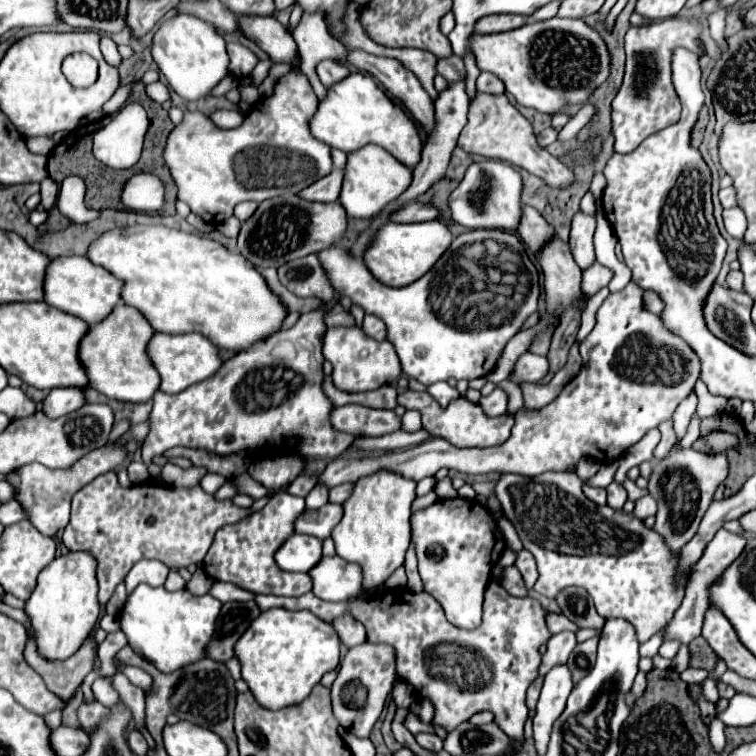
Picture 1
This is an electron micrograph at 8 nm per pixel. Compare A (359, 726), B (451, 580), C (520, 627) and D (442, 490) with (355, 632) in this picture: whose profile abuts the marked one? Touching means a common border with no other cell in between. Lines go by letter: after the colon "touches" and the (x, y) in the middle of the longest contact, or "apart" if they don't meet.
A: touches (357, 645)
B: apart
C: touches (357, 620)
D: apart

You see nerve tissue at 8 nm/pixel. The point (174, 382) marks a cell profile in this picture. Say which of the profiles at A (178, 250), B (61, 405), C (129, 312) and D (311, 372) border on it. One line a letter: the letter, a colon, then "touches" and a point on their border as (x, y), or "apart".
A: touches (192, 332)
B: apart
C: touches (152, 362)
D: touches (192, 384)

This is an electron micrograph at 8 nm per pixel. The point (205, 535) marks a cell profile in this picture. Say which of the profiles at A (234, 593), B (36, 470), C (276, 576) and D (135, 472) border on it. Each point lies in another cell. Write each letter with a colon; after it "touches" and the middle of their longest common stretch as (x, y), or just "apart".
A: apart
B: touches (78, 490)
C: touches (220, 528)
D: touches (142, 482)

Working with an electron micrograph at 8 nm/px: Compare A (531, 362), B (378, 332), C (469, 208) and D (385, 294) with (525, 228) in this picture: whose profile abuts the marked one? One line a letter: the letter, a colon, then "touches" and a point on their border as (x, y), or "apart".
A: apart
B: apart
C: touches (519, 217)
D: touches (524, 243)

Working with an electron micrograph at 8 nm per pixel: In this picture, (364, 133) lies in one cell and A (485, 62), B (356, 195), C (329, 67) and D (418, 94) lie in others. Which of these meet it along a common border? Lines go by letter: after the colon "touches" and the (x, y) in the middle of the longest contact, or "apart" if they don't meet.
A: apart
B: touches (385, 150)
C: touches (342, 80)
D: touches (401, 105)

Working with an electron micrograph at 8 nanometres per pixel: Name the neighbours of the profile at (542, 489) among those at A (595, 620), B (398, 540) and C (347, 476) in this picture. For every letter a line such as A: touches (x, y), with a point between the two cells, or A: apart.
A: touches (588, 593)
B: apart
C: touches (535, 475)

